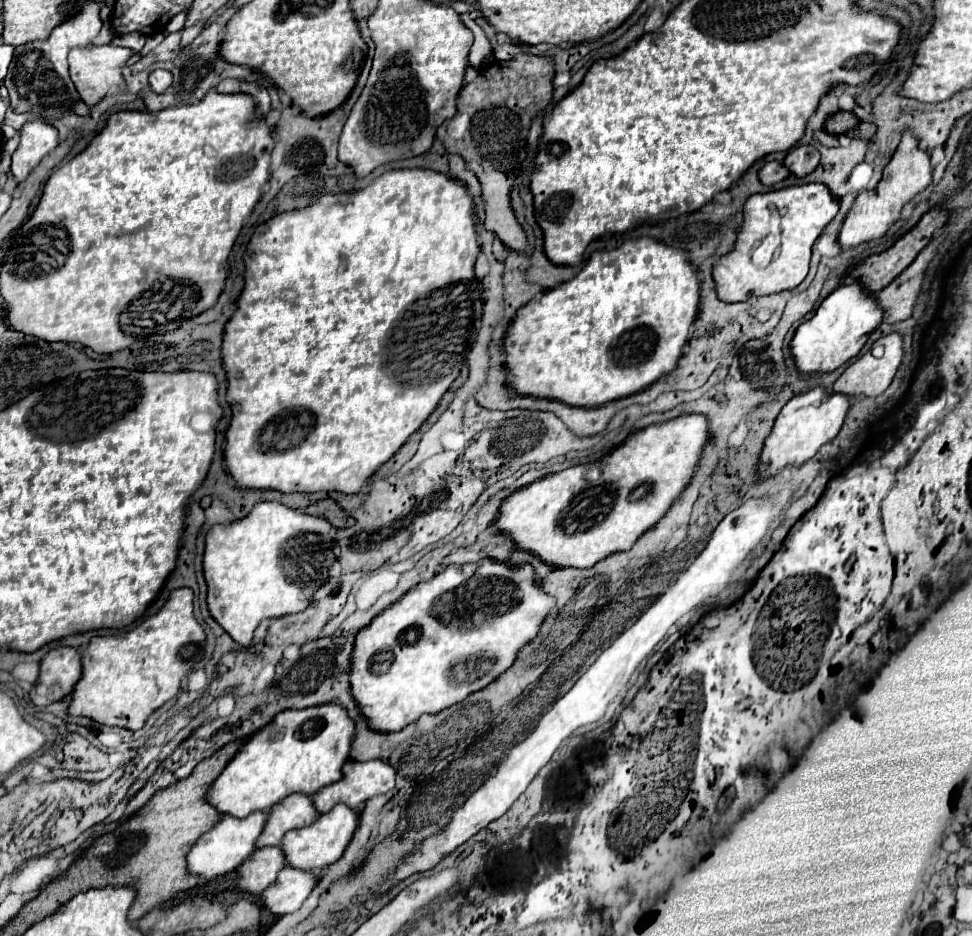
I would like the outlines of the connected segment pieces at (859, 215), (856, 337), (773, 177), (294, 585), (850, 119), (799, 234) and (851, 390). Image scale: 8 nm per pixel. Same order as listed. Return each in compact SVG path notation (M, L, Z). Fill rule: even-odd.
M904 130L904 136L900 140L900 146L896 148L892 160L886 164L882 180L876 184L874 190L864 190L856 196L852 208L848 210L842 230L840 230L840 246L852 248L862 242L880 238L886 234L890 224L894 224L900 218L902 206L912 200L920 190L924 190L932 182L932 166L930 166L930 154L926 150L918 148L918 138L914 132Z
M860 284L836 288L816 310L816 314L802 322L790 342L790 354L794 358L796 370L802 376L826 374L840 368L844 362L854 358L868 336L880 326L882 310L876 304L876 298L864 294Z
M766 162L766 164L760 168L758 178L760 178L760 182L762 182L764 186L772 186L772 184L784 180L788 174L790 174L790 172L788 172L786 166L782 166L780 162Z
M260 502L246 518L234 520L226 526L212 526L206 532L206 548L202 560L204 580L208 586L206 602L210 616L232 636L234 642L248 646L260 620L280 618L306 610L308 598L326 582L328 568L320 568L320 564L332 562L334 534L336 528L332 528L324 518L308 516L304 512L286 508L280 502Z
M838 110L836 114L828 116L826 122L824 122L824 128L830 132L830 134L842 134L846 130L852 130L858 126L858 118L852 114L852 112L846 112L846 110Z
M800 184L750 196L744 204L742 228L730 256L722 256L714 266L718 300L744 302L752 296L796 288L808 274L812 244L836 212L838 202L824 184Z
M900 334L882 336L880 340L874 342L874 346L864 356L860 356L842 372L842 376L834 382L830 392L842 392L844 396L850 396L850 398L856 398L860 394L878 396L890 386L900 362L902 362L902 336Z

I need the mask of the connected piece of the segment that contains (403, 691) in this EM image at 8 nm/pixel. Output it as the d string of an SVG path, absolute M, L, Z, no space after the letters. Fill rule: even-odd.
M490 558L464 566L450 564L432 580L410 588L400 600L390 604L362 628L354 640L350 688L370 728L378 732L398 732L416 722L422 714L438 714L440 710L458 704L508 670L514 664L518 650L536 638L540 624L554 608L554 598L542 592L532 574L530 564L510 568L508 564Z

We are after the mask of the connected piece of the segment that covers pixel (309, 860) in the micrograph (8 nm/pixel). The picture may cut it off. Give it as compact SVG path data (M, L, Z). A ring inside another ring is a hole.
M346 804L334 806L330 812L318 816L318 820L314 820L314 824L298 828L294 832L288 832L282 838L280 848L282 848L282 854L286 856L286 864L292 868L302 868L302 870L316 870L316 868L324 868L328 864L334 864L344 854L348 842L352 840L356 826L358 826L358 812L356 810L348 808Z

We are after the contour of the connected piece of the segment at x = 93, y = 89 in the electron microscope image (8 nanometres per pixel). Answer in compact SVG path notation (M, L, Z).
M90 46L90 48L74 48L70 50L68 64L70 64L70 78L80 94L80 98L88 104L94 106L98 104L110 90L116 90L124 86L120 66L132 56L128 48L118 48L118 46Z

